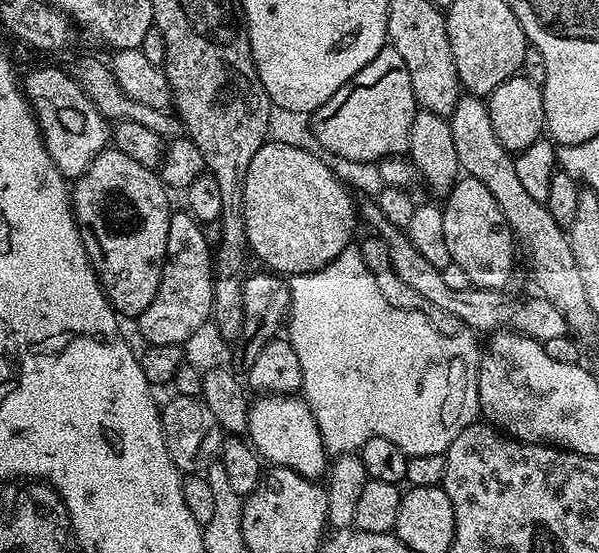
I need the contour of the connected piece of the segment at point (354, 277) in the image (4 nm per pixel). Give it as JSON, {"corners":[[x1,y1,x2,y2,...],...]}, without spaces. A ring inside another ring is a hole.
{"corners":[[350,245,322,269,291,276,287,280,287,285,290,305,286,316,286,338,288,344,294,349,294,353,298,353,298,365,302,365,302,381,300,382,302,398,308,402,314,413,314,419,318,421,318,429,322,433,322,441,329,456,337,457,359,452,370,437,386,437,386,441,394,441,394,445,398,445,398,449,402,449,408,456,442,455,447,452,454,437,462,433,462,429,477,422,480,415,478,381,480,380,480,356,482,354,481,344,476,344,477,336,467,329,459,331,457,335,447,335,439,331,421,311,407,311,390,305,390,301,382,297,382,289,378,289,378,281,374,281,374,273,370,273,366,261,360,255,359,246]]}

